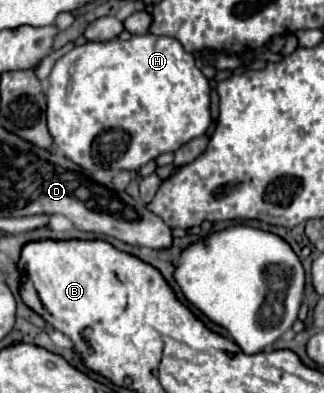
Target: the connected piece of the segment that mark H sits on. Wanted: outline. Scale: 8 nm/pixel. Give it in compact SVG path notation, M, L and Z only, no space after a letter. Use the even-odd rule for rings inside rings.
M153 33L133 35L127 41L85 43L65 53L49 75L47 89L47 125L59 151L83 169L137 171L161 153L173 153L191 139L203 135L212 123L209 80L197 67L191 53L173 37Z

